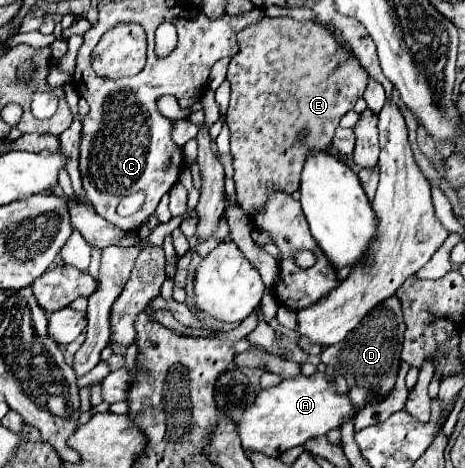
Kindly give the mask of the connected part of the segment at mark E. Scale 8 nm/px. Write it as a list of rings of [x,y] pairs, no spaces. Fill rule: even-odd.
[[[263,18],[257,24],[243,28],[237,36],[239,52],[231,58],[227,78],[231,82],[231,102],[227,110],[227,126],[231,130],[231,156],[235,168],[235,188],[237,200],[245,214],[253,214],[255,208],[261,208],[273,190],[293,194],[299,188],[303,160],[311,150],[327,150],[345,160],[349,166],[351,160],[339,154],[331,140],[339,126],[339,120],[355,106],[363,96],[367,84],[367,70],[359,64],[353,54],[347,54],[335,42],[333,34],[327,28],[319,28],[313,22],[297,22],[291,18]]]

